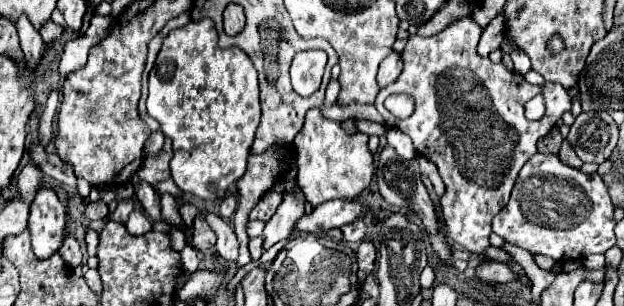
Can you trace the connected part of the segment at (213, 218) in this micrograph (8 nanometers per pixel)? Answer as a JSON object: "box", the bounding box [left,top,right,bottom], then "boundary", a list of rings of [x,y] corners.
{"box":[203,212,239,262],"boundary":[[[203,212],[203,218],[207,220],[207,224],[213,228],[213,232],[217,234],[217,252],[227,260],[227,262],[235,262],[237,260],[237,248],[239,242],[235,238],[233,228],[215,212]]]}

